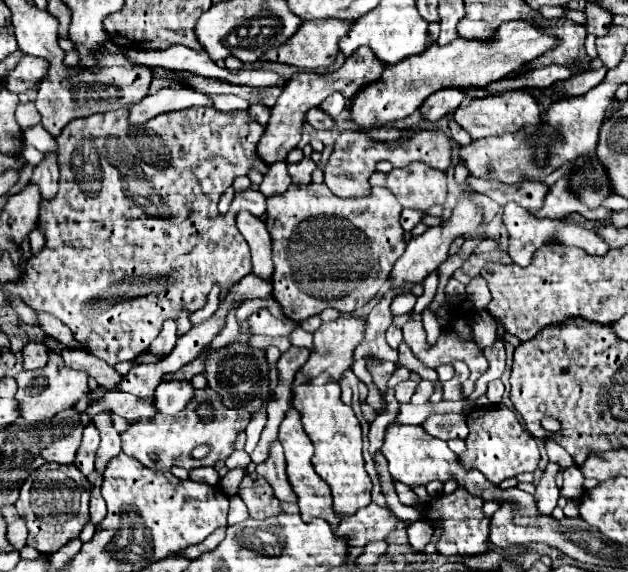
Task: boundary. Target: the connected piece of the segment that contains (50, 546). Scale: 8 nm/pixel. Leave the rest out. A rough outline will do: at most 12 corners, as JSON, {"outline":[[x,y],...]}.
{"outline":[[74,464],[34,470],[16,510],[28,546],[54,554],[90,520]]}

